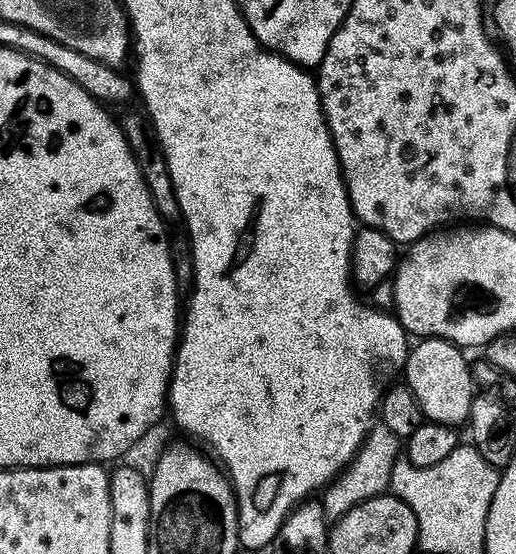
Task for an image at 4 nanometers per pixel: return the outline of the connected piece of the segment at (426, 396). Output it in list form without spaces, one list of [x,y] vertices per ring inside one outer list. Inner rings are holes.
[[[426,337],[408,350],[403,366],[404,384],[411,387],[415,399],[419,399],[422,418],[452,425],[468,422],[471,403],[475,396],[475,384],[470,362],[465,362],[462,346],[452,345],[441,337]]]

